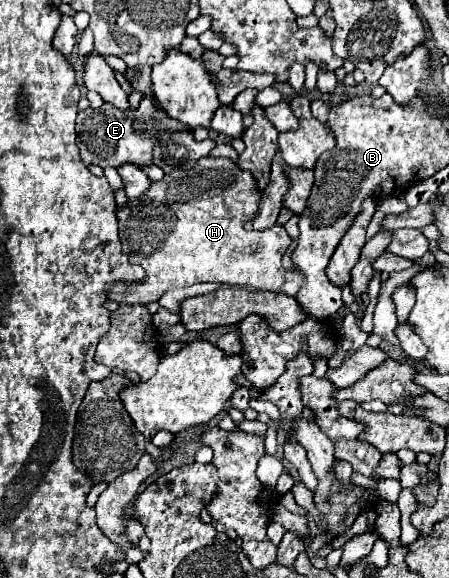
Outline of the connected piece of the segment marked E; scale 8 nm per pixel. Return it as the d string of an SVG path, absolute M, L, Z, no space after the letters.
M145 96L139 108L113 108L113 104L105 102L101 108L81 110L77 116L77 146L81 150L81 160L89 164L97 164L101 168L121 164L135 164L139 168L153 164L153 148L161 138L165 128L185 128L179 120L169 118L169 114L157 106L155 96Z

